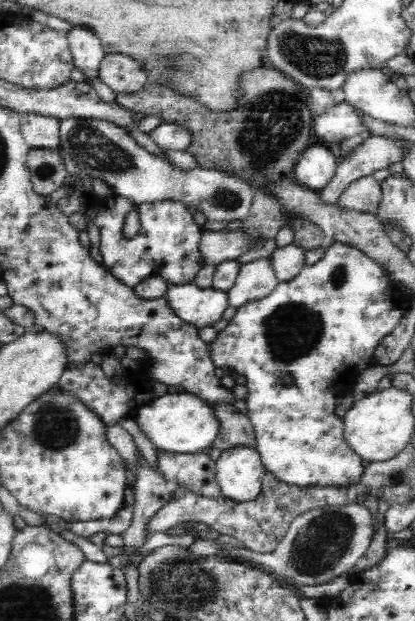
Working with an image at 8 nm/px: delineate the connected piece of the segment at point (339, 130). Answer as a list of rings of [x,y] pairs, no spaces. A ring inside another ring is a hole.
[[[346,100],[341,103],[334,103],[334,107],[328,104],[324,113],[314,115],[312,128],[314,135],[317,135],[321,144],[340,143],[347,136],[361,132],[366,125],[362,121],[359,110],[350,105]]]

